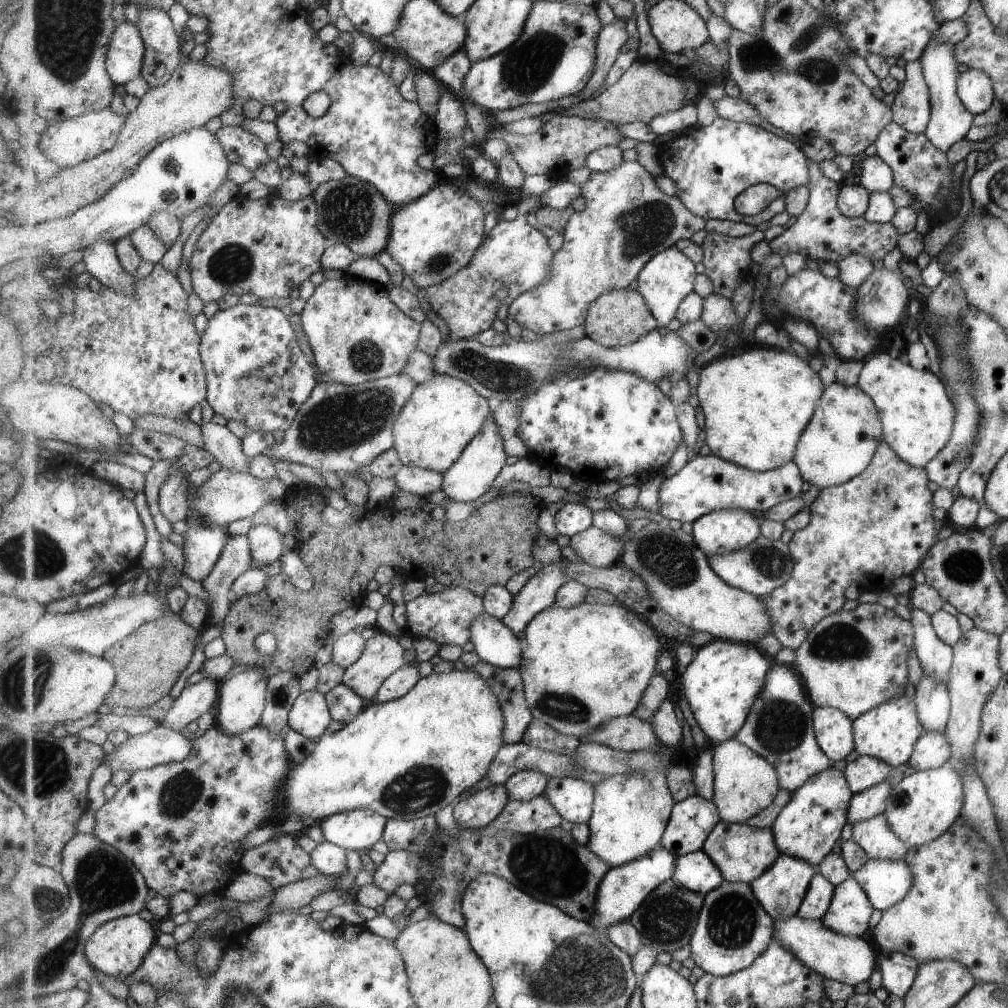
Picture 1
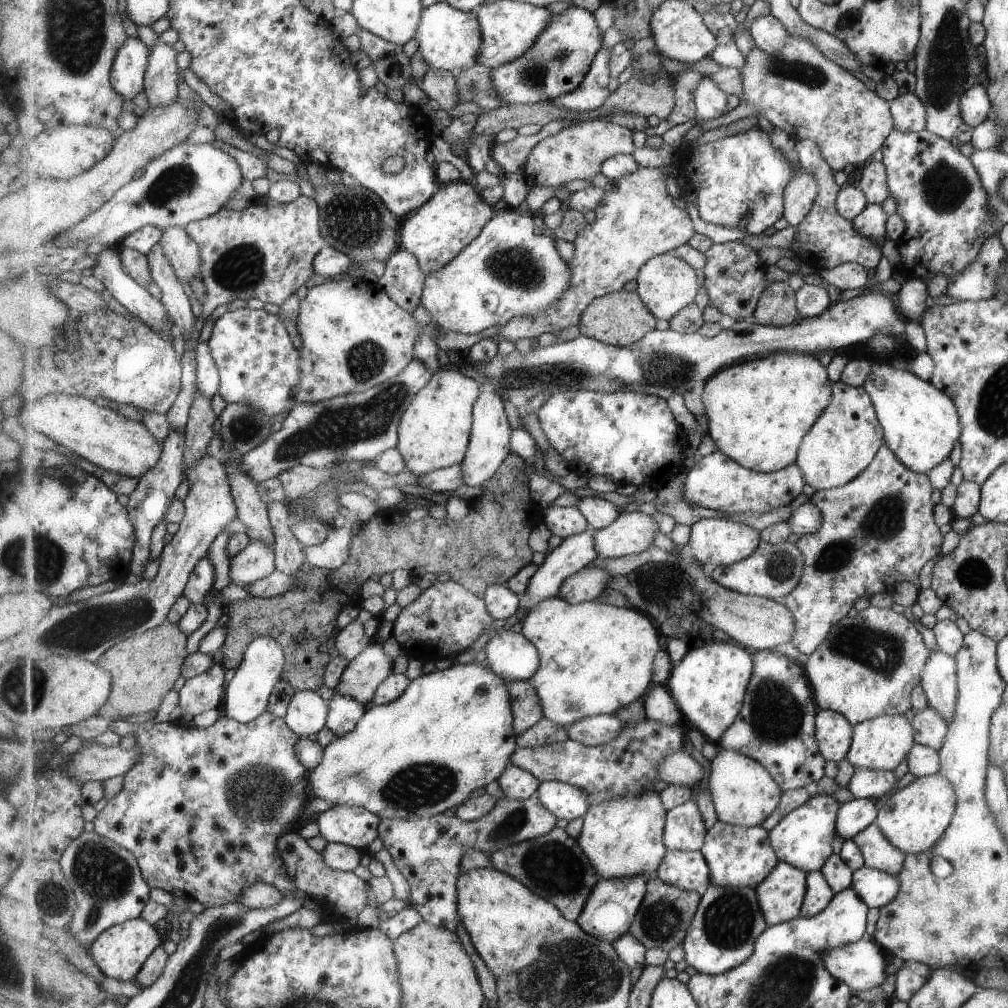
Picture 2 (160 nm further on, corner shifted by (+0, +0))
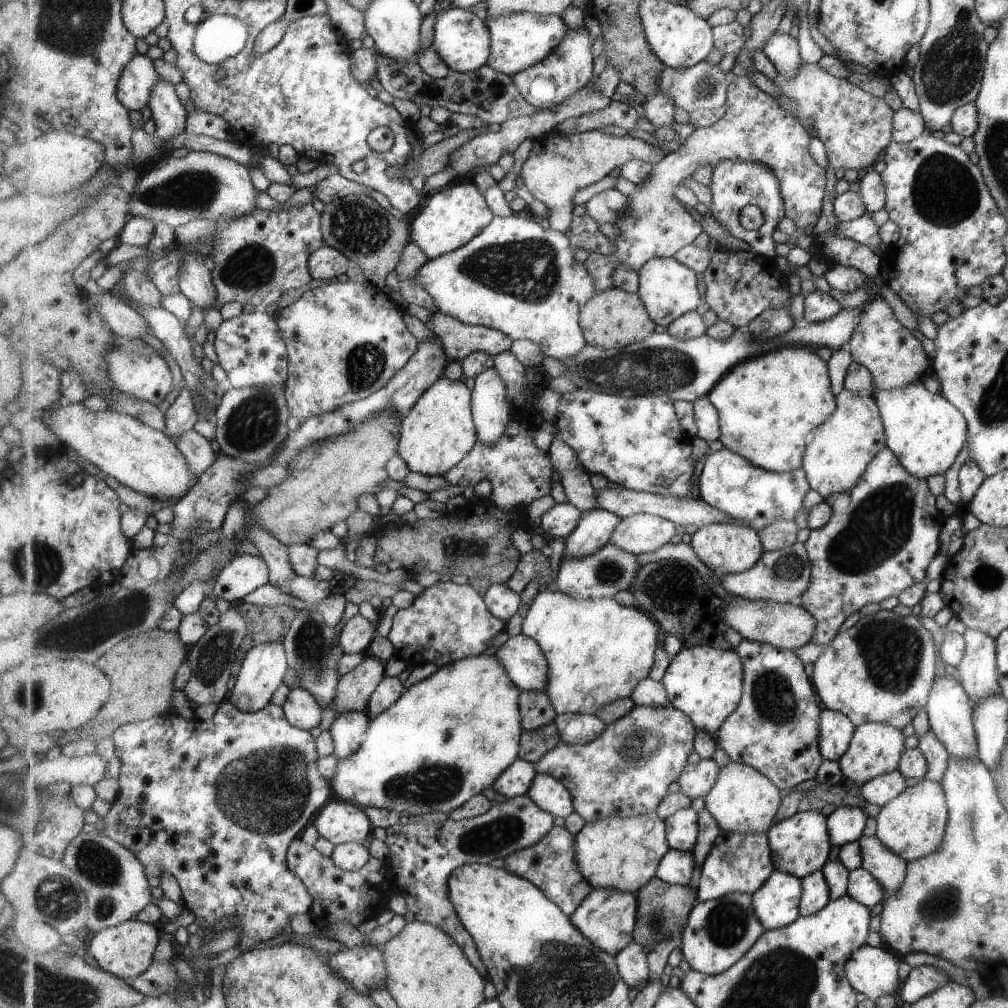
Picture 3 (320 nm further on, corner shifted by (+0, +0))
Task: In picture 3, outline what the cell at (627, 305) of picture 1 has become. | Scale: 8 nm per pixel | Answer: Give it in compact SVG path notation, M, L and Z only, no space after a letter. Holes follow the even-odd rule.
M613 287L598 292L587 304L584 304L580 316L580 325L589 345L602 349L623 348L641 342L655 332L656 322L649 314L641 295Z

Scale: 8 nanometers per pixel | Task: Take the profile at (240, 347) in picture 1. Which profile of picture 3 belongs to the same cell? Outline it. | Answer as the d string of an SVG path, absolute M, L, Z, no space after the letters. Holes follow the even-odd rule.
M255 310L227 319L215 334L215 351L220 366L227 372L227 388L245 388L269 383L285 383L289 372L288 346L276 315Z

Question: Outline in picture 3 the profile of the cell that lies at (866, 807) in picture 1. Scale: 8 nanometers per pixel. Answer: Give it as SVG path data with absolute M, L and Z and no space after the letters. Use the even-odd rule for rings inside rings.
M849 805L835 807L827 817L829 840L838 847L851 841L857 841L861 837L861 830L867 820L863 808Z

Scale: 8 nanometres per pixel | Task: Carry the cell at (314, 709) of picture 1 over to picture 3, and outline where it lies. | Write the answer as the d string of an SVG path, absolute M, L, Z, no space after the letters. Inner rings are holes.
M303 686L292 689L283 708L289 722L306 731L319 726L323 720L322 706L316 696Z

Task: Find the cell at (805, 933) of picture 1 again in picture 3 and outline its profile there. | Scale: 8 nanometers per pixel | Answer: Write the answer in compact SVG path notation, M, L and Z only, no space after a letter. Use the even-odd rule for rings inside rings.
M868 945L859 947L844 964L845 976L857 992L865 994L868 999L897 994L899 976L897 976L897 958L891 951L871 948Z

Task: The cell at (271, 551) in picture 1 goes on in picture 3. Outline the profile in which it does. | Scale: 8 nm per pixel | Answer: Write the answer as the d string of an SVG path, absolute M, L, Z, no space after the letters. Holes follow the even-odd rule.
M243 553L220 572L214 584L214 594L235 605L269 582L270 568L267 561L261 556Z

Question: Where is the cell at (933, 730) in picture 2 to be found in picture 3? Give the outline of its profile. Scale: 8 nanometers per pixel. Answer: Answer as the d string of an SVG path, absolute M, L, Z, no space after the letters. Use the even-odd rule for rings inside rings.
M929 729L922 737L917 737L917 748L922 752L927 761L927 771L923 778L941 784L940 780L947 766L947 759L950 754L945 747L938 741L932 730Z

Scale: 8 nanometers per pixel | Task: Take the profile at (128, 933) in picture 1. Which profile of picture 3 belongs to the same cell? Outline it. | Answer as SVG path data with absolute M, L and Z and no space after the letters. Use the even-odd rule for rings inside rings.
M131 919L100 930L90 940L87 951L98 961L103 970L129 980L137 978L153 964L161 937L162 934L153 924Z

